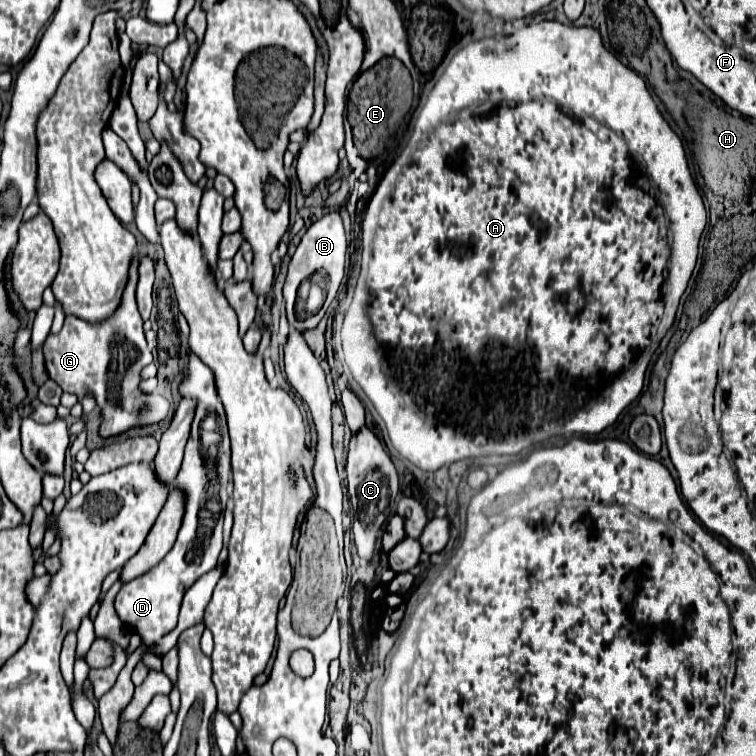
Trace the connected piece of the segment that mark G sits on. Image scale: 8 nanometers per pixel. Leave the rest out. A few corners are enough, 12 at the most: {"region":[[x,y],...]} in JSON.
{"region":[[138,256],[116,312],[66,316],[42,344],[48,376],[94,392],[100,436],[166,418],[138,390],[152,362],[136,308]]}

